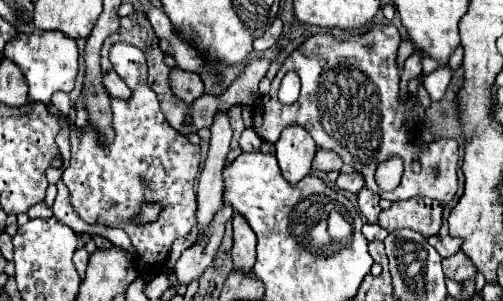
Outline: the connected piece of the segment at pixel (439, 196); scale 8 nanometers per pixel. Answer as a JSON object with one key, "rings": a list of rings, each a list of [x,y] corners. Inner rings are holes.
{"rings":[[[375,24],[367,32],[357,34],[357,36],[349,36],[345,40],[339,36],[333,36],[329,32],[311,36],[285,60],[285,64],[281,66],[281,70],[277,72],[277,76],[271,84],[269,94],[257,100],[257,108],[253,110],[255,132],[265,142],[275,144],[285,126],[301,124],[303,128],[309,130],[309,134],[313,136],[313,140],[319,148],[337,152],[347,166],[361,172],[365,176],[367,188],[377,192],[381,198],[397,202],[397,200],[407,200],[407,198],[415,198],[415,196],[427,196],[427,198],[439,200],[441,204],[449,204],[453,200],[453,196],[457,194],[457,160],[459,160],[457,142],[441,138],[441,140],[433,140],[425,146],[419,144],[419,140],[417,140],[419,126],[409,112],[407,100],[401,100],[401,96],[399,96],[399,68],[397,68],[399,42],[401,42],[399,30],[393,24]],[[289,70],[295,70],[301,78],[301,96],[297,102],[283,106],[277,100],[277,82],[281,82],[281,78]],[[389,156],[401,156],[405,162],[405,172],[403,172],[403,180],[401,180],[399,188],[395,188],[393,192],[383,192],[375,182],[375,168],[379,162],[383,162]],[[415,160],[421,164],[419,174],[415,174],[411,170],[411,164]],[[435,168],[439,168],[437,176],[433,174]]]}

